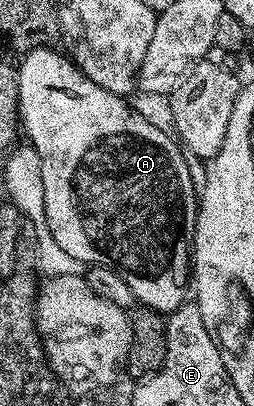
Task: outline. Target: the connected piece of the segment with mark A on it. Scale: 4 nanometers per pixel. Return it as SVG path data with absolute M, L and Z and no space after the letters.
M39 47L36 51L26 52L17 63L17 93L19 109L17 112L21 131L27 134L27 143L37 149L37 157L41 157L41 181L45 185L45 217L49 221L49 233L53 233L53 241L69 253L69 257L77 257L77 261L97 267L111 267L125 281L129 281L129 289L133 289L136 300L142 306L152 307L160 313L176 311L189 295L189 272L193 267L193 236L195 234L195 212L197 210L197 188L189 177L189 165L185 165L185 151L170 134L166 135L155 123L150 123L139 111L134 111L122 95L114 95L101 85L89 81L80 67L75 66L62 50L51 47Z

